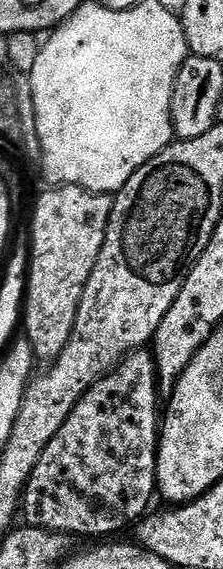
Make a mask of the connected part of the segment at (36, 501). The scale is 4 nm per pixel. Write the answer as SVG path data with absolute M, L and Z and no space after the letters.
M133 351L128 354L112 371L105 374L104 377L93 382L86 389L81 400L77 402L76 407L71 411L71 415L59 427L59 431L47 443L39 463L33 468L33 474L25 483L25 491L19 502L20 512L25 512L26 526L34 529L47 529L54 533L63 533L77 537L97 537L93 539L109 539L112 533L117 533L120 529L125 529L129 524L140 522L142 518L150 512L149 504L157 493L157 443L159 440L159 405L157 409L157 389L159 390L159 378L157 375L157 366L153 360L153 354L149 351Z

